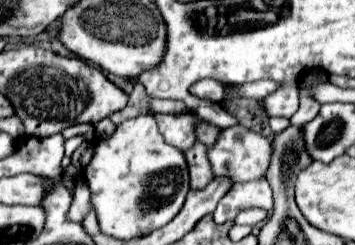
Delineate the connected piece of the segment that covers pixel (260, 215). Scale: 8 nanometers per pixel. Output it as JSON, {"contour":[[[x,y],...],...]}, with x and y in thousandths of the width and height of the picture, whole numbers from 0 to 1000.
{"contour":[[[715,845],[715,853],[687,853],[687,861],[682,861],[682,869],[665,886],[665,902],[659,902],[659,910],[715,927],[715,918],[732,918],[732,910],[738,910],[749,886],[755,886],[755,861]]]}

